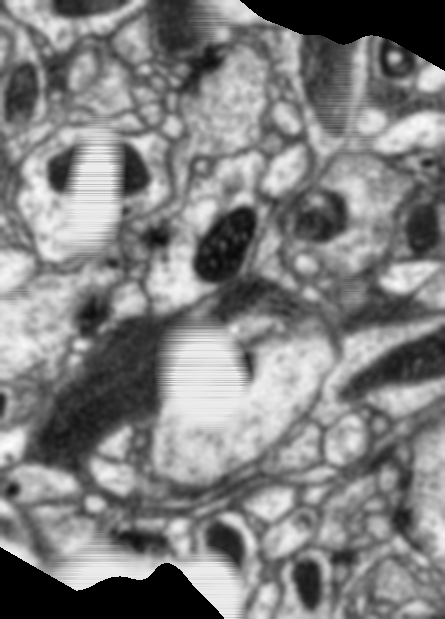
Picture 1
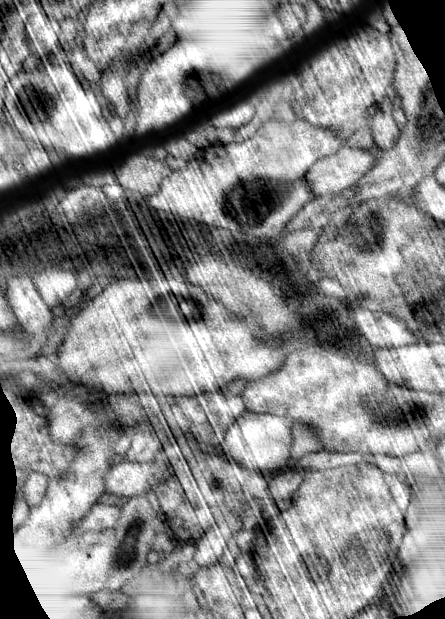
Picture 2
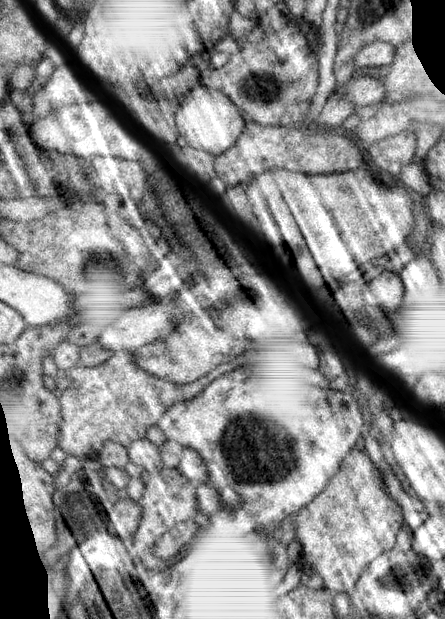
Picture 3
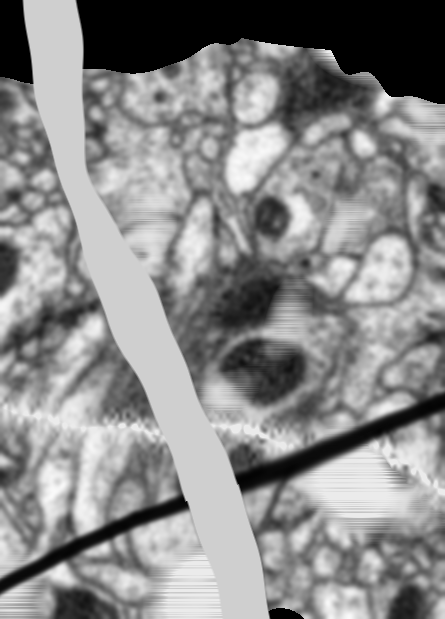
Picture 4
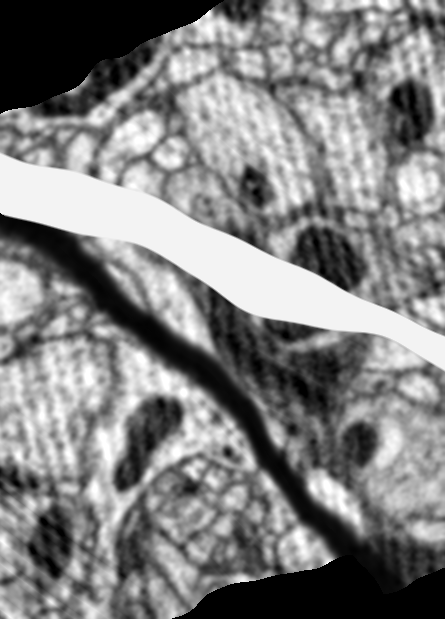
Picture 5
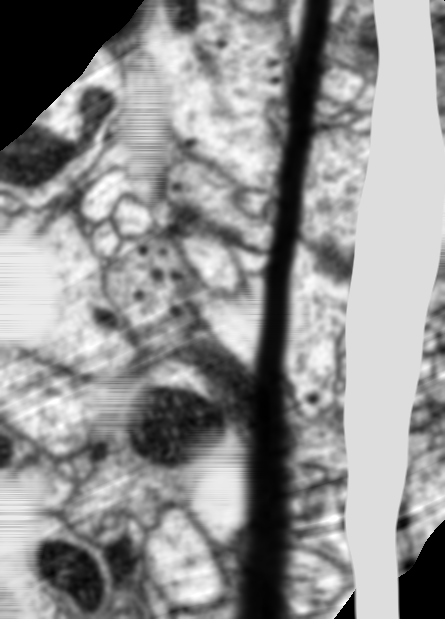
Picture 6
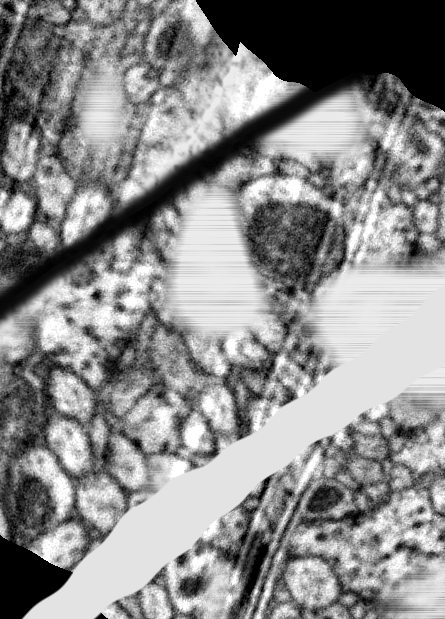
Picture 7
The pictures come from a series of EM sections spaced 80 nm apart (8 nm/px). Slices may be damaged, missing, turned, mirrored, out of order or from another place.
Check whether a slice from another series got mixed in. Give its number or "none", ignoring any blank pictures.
7

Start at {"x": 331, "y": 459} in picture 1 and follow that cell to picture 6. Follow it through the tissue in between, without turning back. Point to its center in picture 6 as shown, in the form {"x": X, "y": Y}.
{"x": 42, "y": 486}

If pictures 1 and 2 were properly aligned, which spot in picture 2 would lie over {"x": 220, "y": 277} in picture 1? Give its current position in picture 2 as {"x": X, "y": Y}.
{"x": 238, "y": 223}

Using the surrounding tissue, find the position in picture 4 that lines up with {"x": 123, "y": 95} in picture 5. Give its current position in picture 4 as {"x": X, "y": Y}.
{"x": 78, "y": 575}

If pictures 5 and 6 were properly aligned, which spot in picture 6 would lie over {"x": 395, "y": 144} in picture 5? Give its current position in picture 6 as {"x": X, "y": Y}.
{"x": 10, "y": 441}

